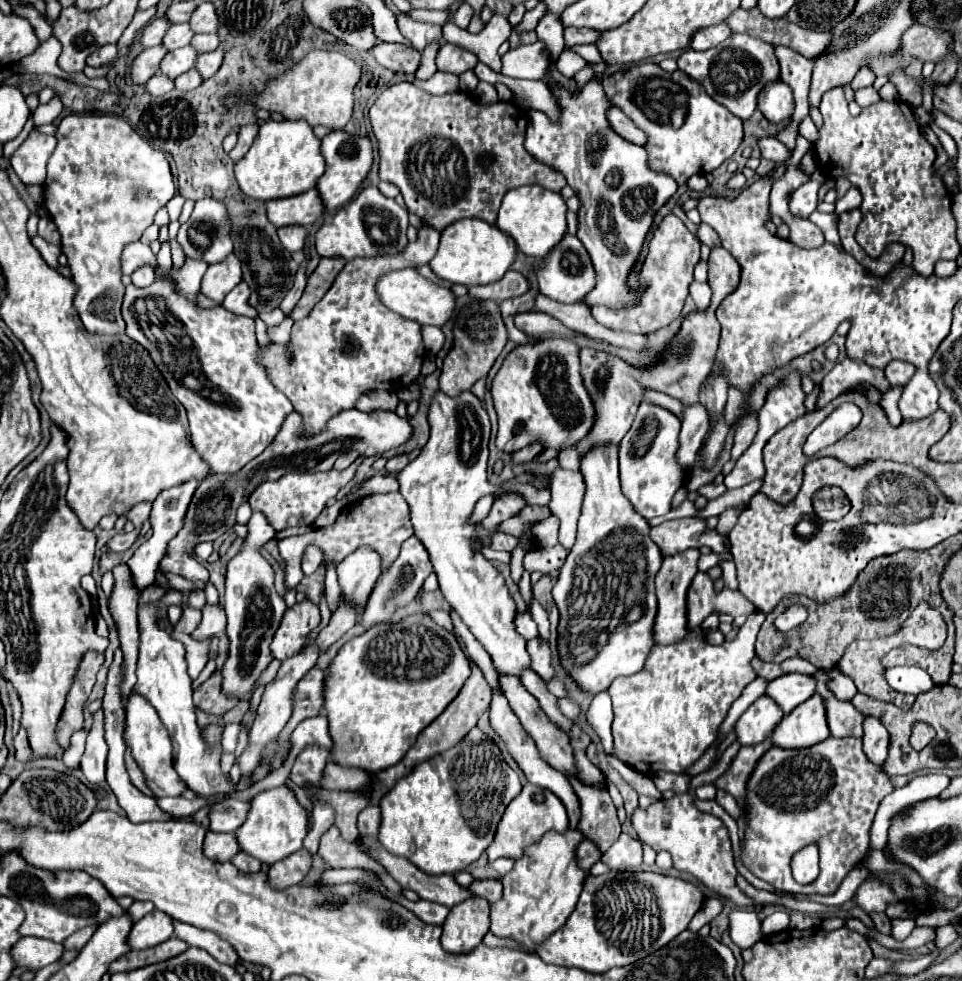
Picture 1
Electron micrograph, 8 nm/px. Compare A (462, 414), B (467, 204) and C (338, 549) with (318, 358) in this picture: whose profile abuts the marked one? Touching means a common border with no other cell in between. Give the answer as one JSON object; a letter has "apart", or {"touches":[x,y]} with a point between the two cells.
{"A":"apart","B":{"touches":[432,226]},"C":"apart"}

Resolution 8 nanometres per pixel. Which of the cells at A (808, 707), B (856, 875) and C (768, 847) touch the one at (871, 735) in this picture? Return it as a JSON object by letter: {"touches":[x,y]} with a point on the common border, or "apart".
{"A":"apart","B":"apart","C":{"touches":[866,755]}}

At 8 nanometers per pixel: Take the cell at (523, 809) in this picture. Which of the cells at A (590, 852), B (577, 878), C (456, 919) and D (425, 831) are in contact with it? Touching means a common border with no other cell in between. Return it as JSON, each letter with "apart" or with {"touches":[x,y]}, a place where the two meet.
{"A":"apart","B":{"touches":[540,839]},"C":"apart","D":{"touches":[501,816]}}

